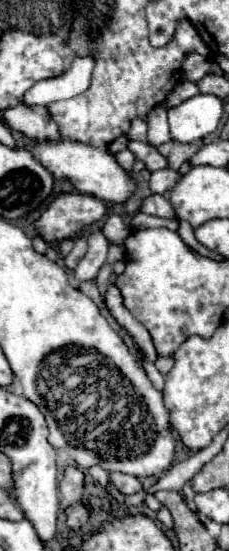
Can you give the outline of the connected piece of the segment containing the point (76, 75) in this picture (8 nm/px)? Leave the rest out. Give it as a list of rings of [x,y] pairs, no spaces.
[[[77,56],[77,60],[69,60],[67,72],[63,76],[39,80],[39,84],[35,84],[31,90],[27,90],[23,102],[27,106],[33,106],[33,104],[47,106],[51,102],[67,100],[67,98],[73,98],[73,96],[85,92],[91,82],[93,66],[95,66],[93,56]]]

